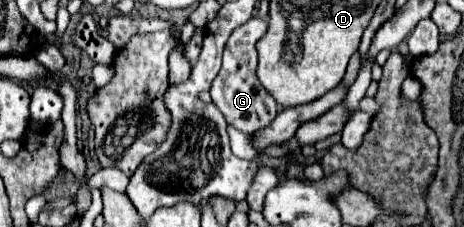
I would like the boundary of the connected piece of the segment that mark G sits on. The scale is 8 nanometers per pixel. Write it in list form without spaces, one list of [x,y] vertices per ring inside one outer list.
[[[250,18],[244,26],[232,32],[226,48],[224,48],[224,60],[218,76],[212,82],[210,96],[216,108],[224,114],[226,122],[240,130],[242,134],[254,134],[256,130],[268,126],[274,116],[278,114],[278,104],[274,98],[264,90],[264,86],[256,78],[256,42],[266,32],[268,24],[260,18]]]

